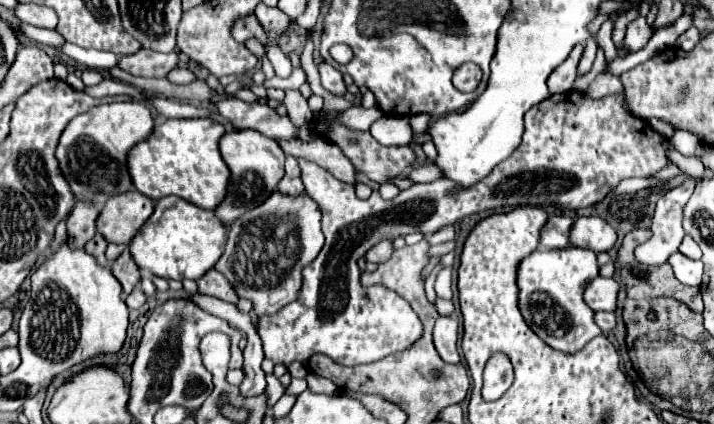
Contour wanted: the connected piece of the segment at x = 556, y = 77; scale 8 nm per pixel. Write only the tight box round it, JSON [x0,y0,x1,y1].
[549,45,583,93]

